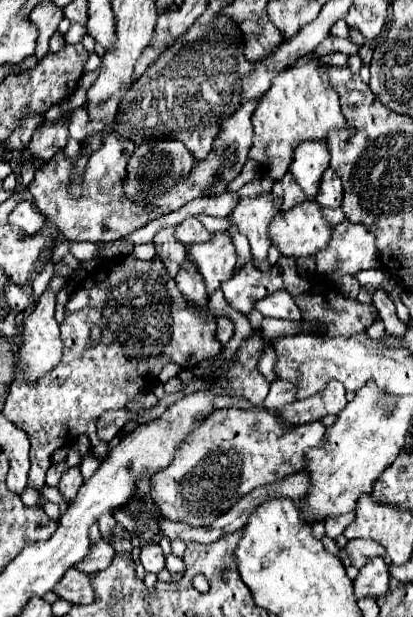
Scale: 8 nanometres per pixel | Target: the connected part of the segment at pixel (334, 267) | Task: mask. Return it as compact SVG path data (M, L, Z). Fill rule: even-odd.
M350 221L332 227L332 243L316 253L318 271L338 281L344 275L356 275L362 269L378 269L380 257L374 245L374 235L364 225Z

